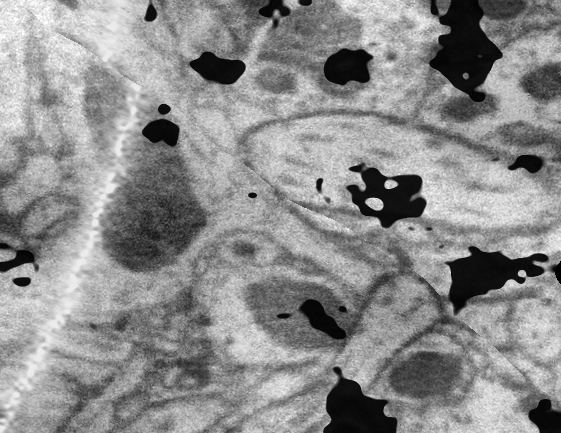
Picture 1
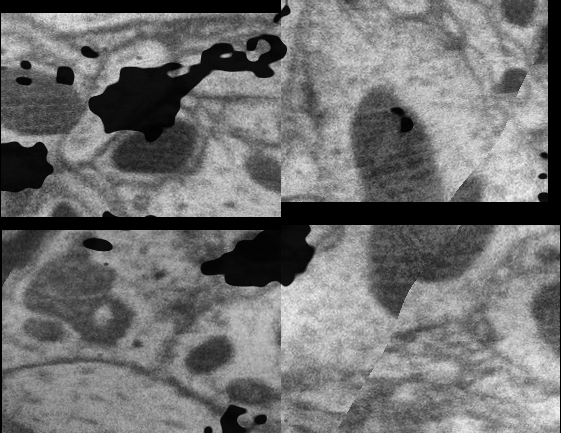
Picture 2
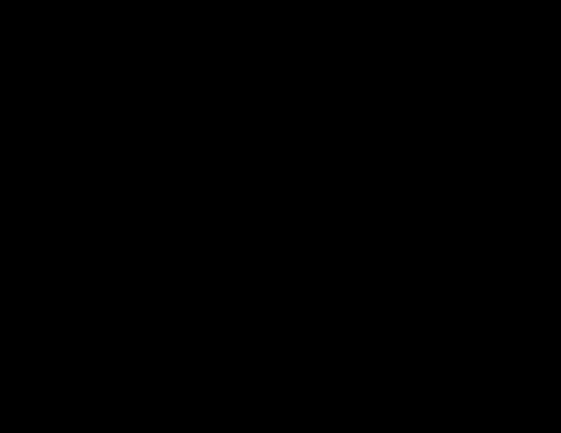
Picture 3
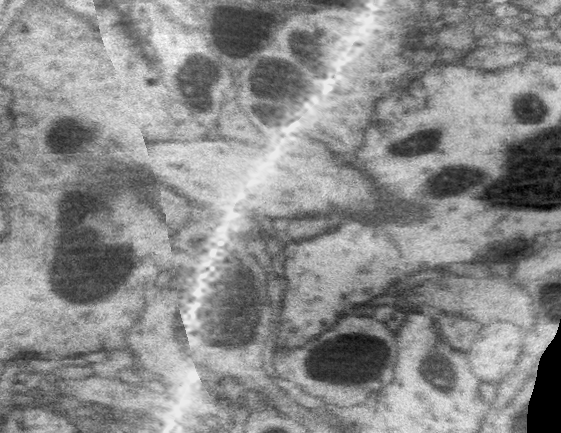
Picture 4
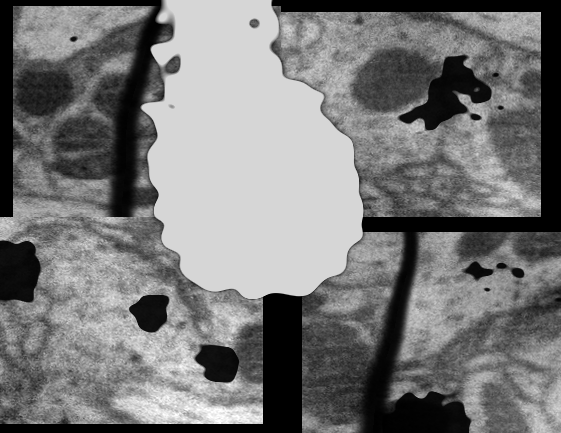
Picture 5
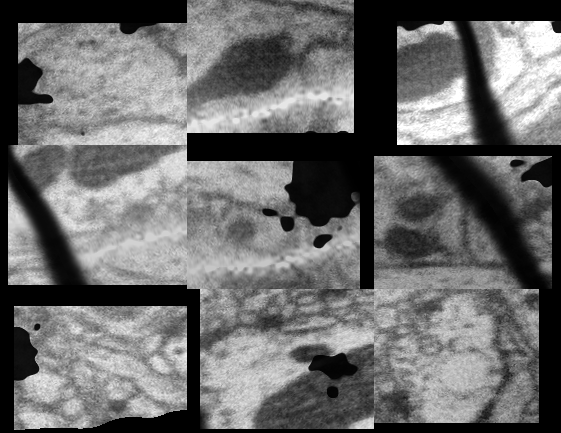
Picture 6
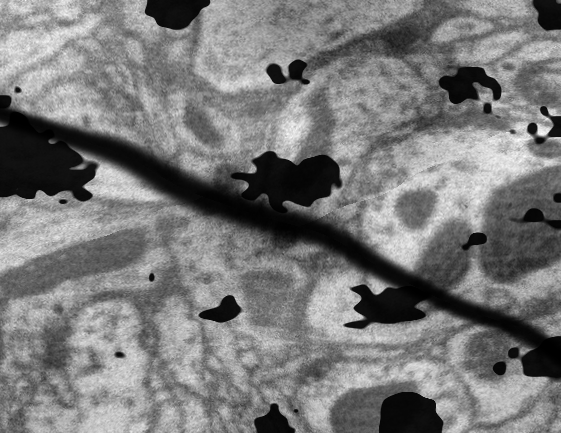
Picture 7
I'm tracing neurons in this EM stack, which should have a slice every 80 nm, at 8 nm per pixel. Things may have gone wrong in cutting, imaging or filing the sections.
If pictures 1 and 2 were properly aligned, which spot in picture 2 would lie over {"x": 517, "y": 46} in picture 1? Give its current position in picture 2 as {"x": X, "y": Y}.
{"x": 270, "y": 292}

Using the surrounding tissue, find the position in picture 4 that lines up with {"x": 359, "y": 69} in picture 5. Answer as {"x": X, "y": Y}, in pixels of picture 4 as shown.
{"x": 50, "y": 266}

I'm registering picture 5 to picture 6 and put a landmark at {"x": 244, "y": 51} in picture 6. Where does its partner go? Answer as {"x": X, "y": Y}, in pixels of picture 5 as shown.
{"x": 383, "y": 71}

